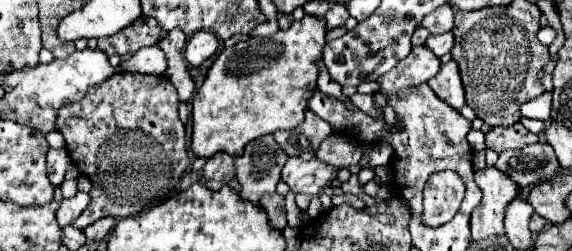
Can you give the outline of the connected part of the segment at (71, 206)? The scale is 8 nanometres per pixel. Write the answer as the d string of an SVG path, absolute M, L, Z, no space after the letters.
M81 191L71 199L63 199L61 207L57 209L59 227L65 227L65 225L73 223L83 213L83 209L89 205L89 199L91 199L89 193L81 193Z

